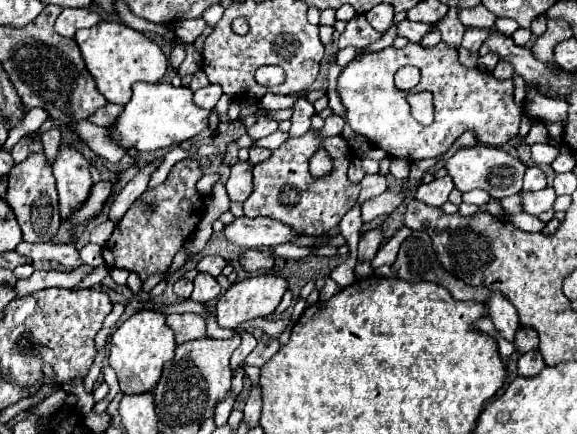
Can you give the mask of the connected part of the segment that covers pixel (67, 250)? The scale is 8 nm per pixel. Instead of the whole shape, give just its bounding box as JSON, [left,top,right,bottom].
[16,242,82,270]

